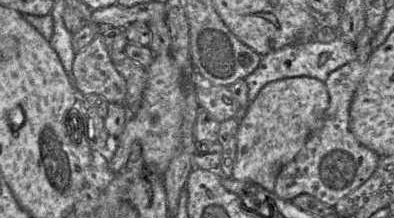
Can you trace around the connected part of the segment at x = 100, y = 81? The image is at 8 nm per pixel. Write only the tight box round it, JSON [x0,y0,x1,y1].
[72,31,126,105]

